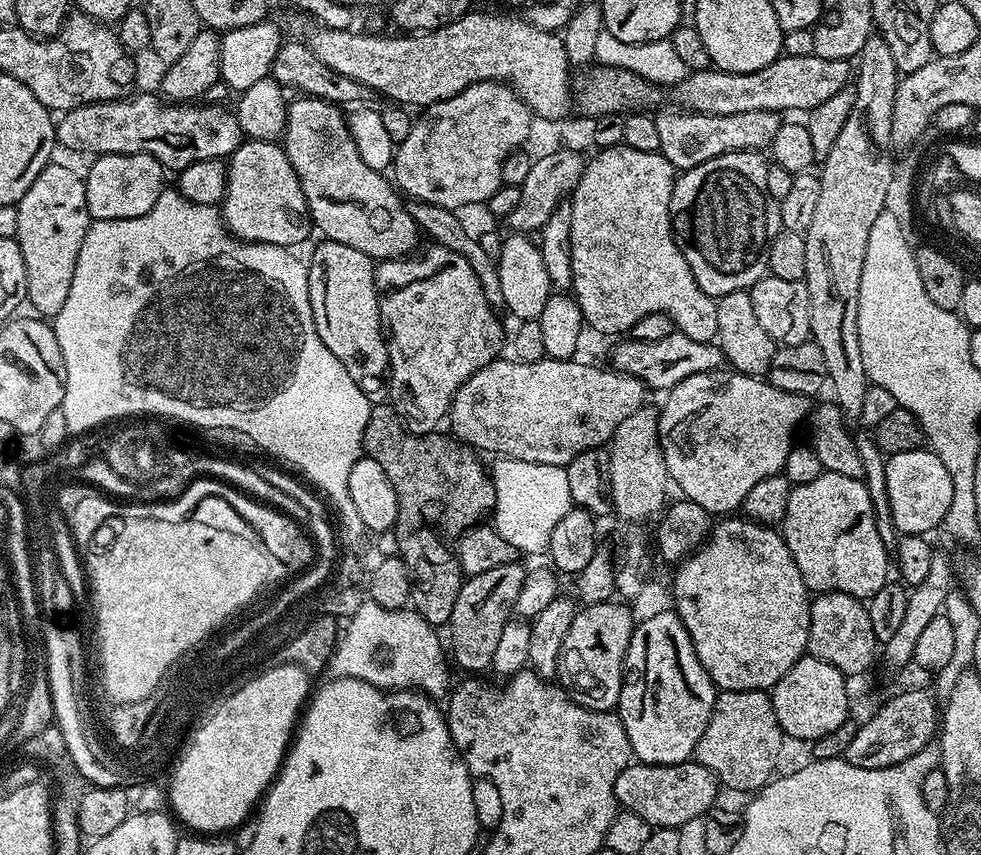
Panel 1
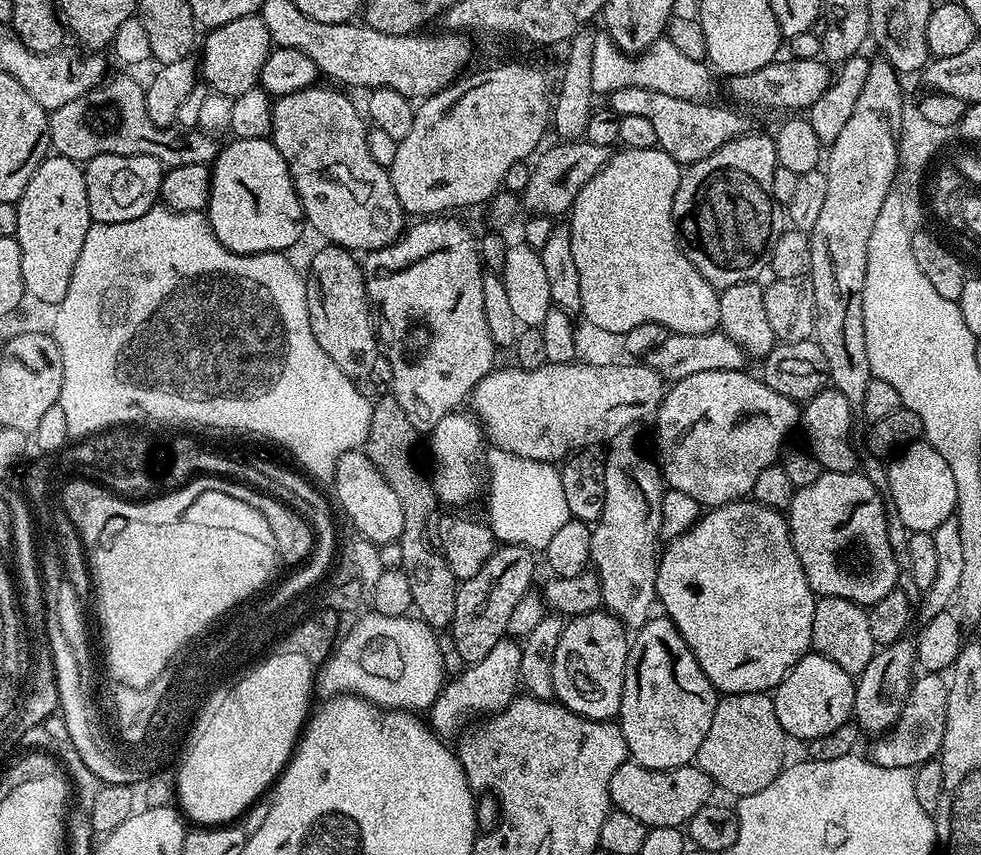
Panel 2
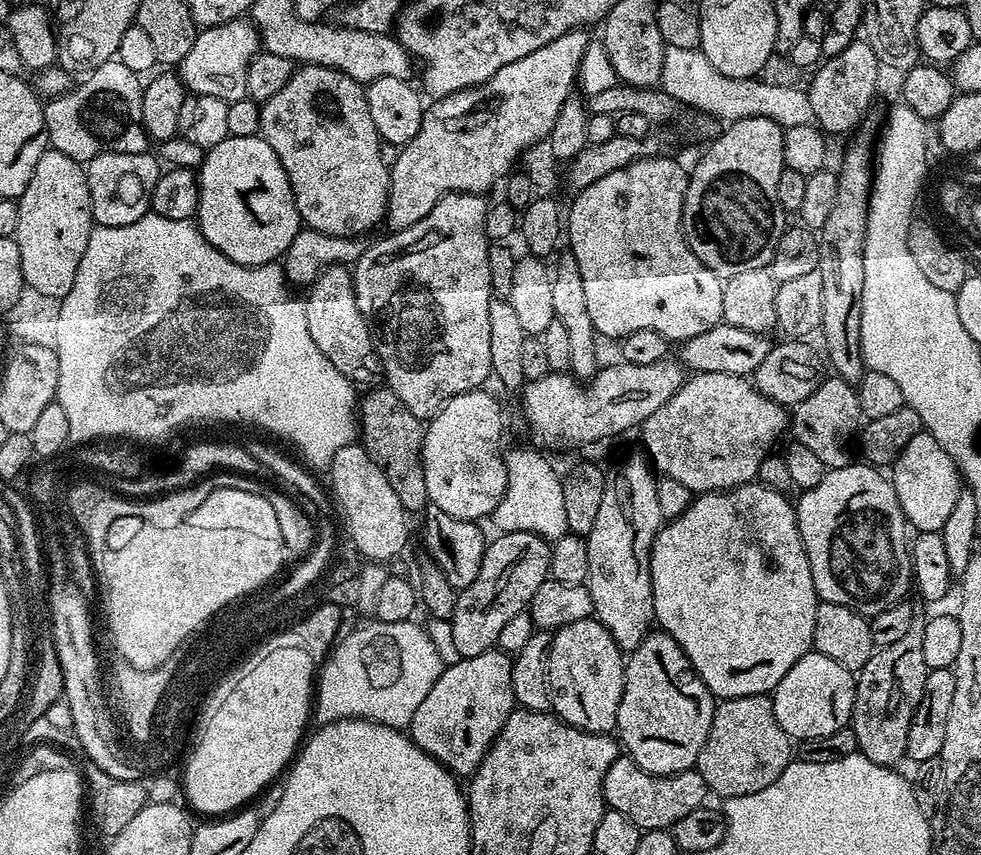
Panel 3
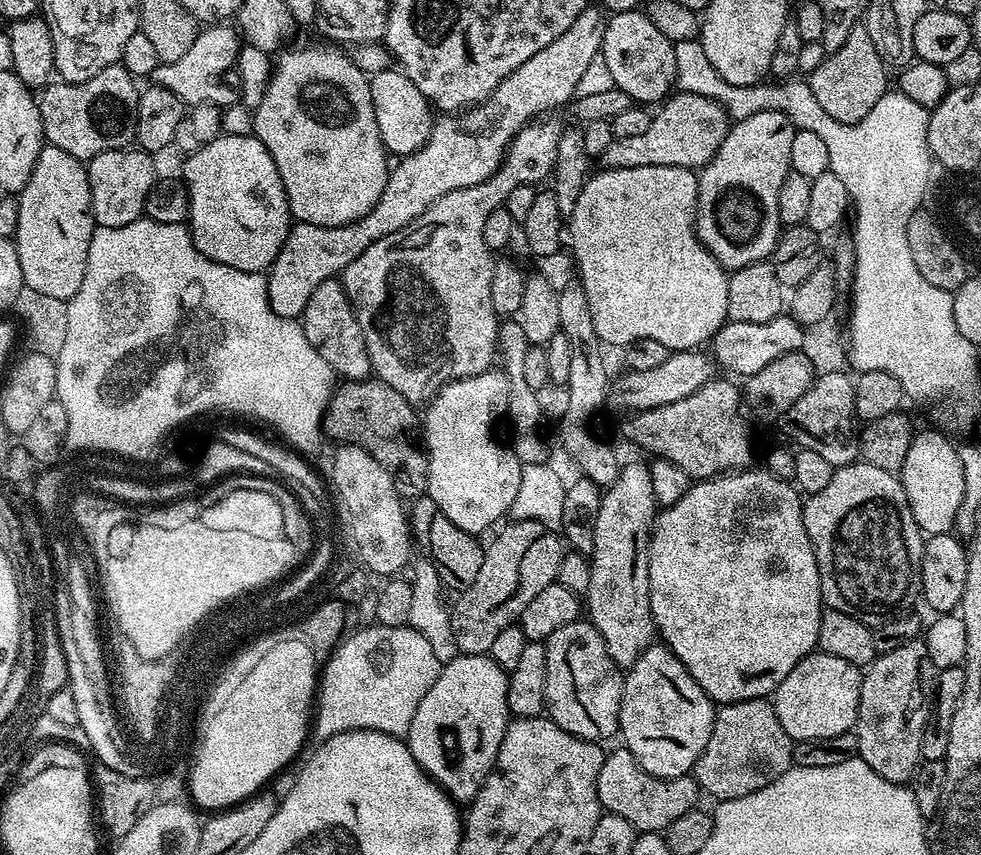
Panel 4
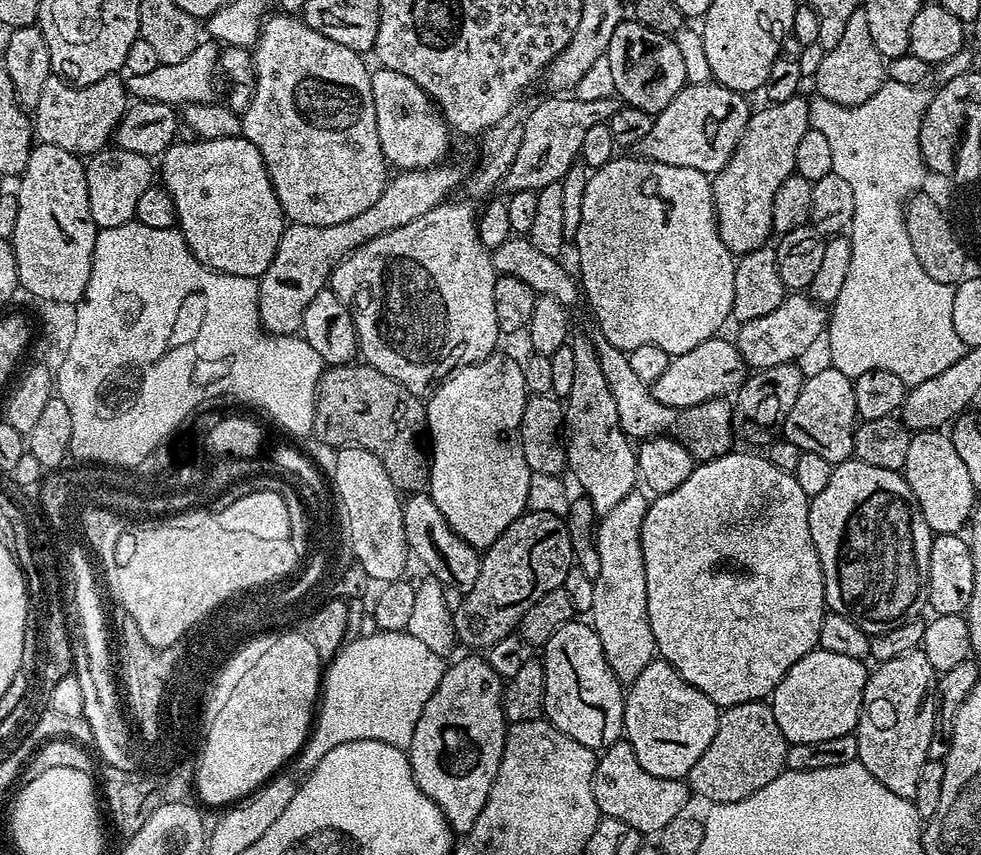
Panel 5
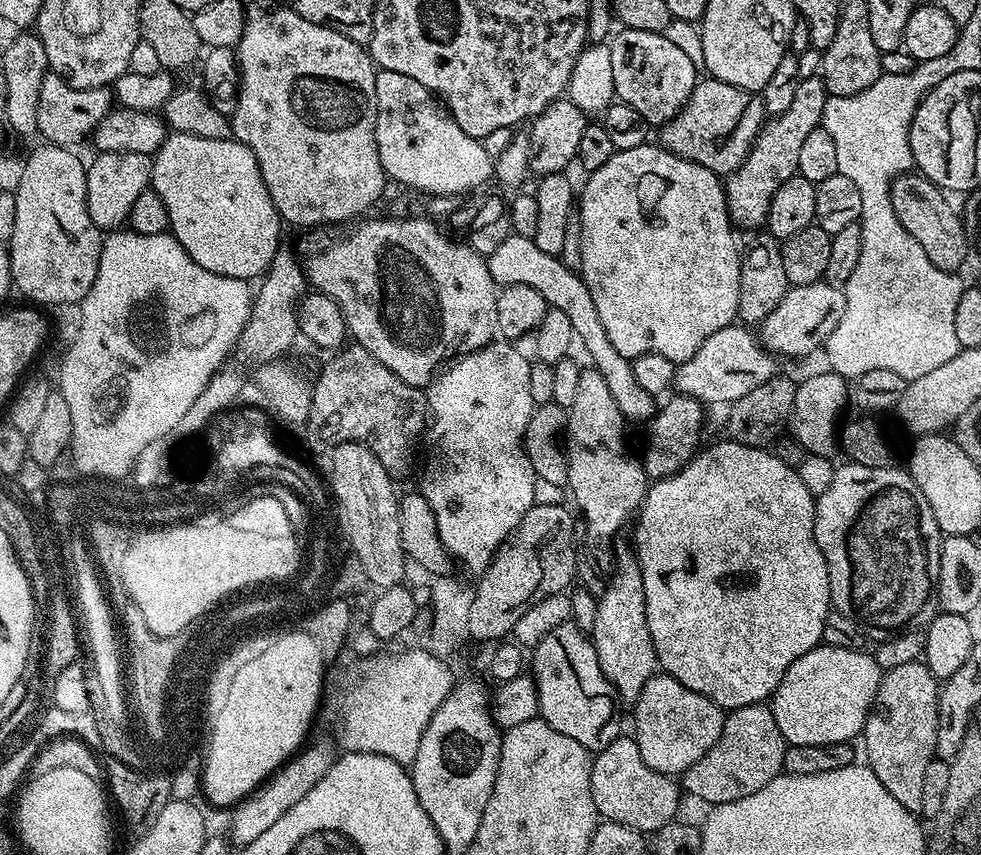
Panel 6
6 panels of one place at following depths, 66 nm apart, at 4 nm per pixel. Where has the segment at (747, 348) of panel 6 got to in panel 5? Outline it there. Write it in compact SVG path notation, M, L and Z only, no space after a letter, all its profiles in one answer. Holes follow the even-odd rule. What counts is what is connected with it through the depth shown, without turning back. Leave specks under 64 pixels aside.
M713 338L669 359L662 378L652 381L650 391L658 402L673 410L698 406L707 400L727 397L739 390L750 375L742 354L731 339Z

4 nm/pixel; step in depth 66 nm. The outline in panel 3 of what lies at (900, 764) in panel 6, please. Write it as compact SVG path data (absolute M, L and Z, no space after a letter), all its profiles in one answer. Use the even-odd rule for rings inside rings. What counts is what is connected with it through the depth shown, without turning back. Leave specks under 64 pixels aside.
M913 597L908 631L890 646L877 649L856 674L854 710L850 727L855 732L859 753L875 764L894 766L907 753L909 727L921 701L926 695L925 683L929 669L923 657L923 631L926 630L926 602Z

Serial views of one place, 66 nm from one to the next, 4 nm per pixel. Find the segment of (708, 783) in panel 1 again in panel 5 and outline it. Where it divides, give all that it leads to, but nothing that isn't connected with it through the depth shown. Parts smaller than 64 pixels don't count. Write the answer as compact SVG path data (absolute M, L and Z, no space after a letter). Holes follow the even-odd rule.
M617 742L599 753L592 779L592 793L594 802L598 802L598 810L601 816L618 818L622 822L630 822L634 830L641 834L659 834L666 822L674 822L685 811L690 797L690 789L683 779L671 780L670 778L658 778L658 774L650 774L650 770L642 770L638 758L632 753L632 748L627 742Z

